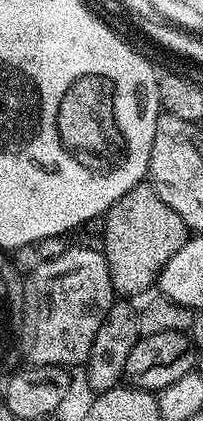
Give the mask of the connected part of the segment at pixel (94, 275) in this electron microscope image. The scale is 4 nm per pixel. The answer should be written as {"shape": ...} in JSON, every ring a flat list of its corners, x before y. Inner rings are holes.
{"shape":[[67,246,60,257,43,261,37,270,26,275,24,294,27,356,35,361,51,360,60,366,86,365,93,338,97,338,105,314,117,300,103,253,88,246]]}

